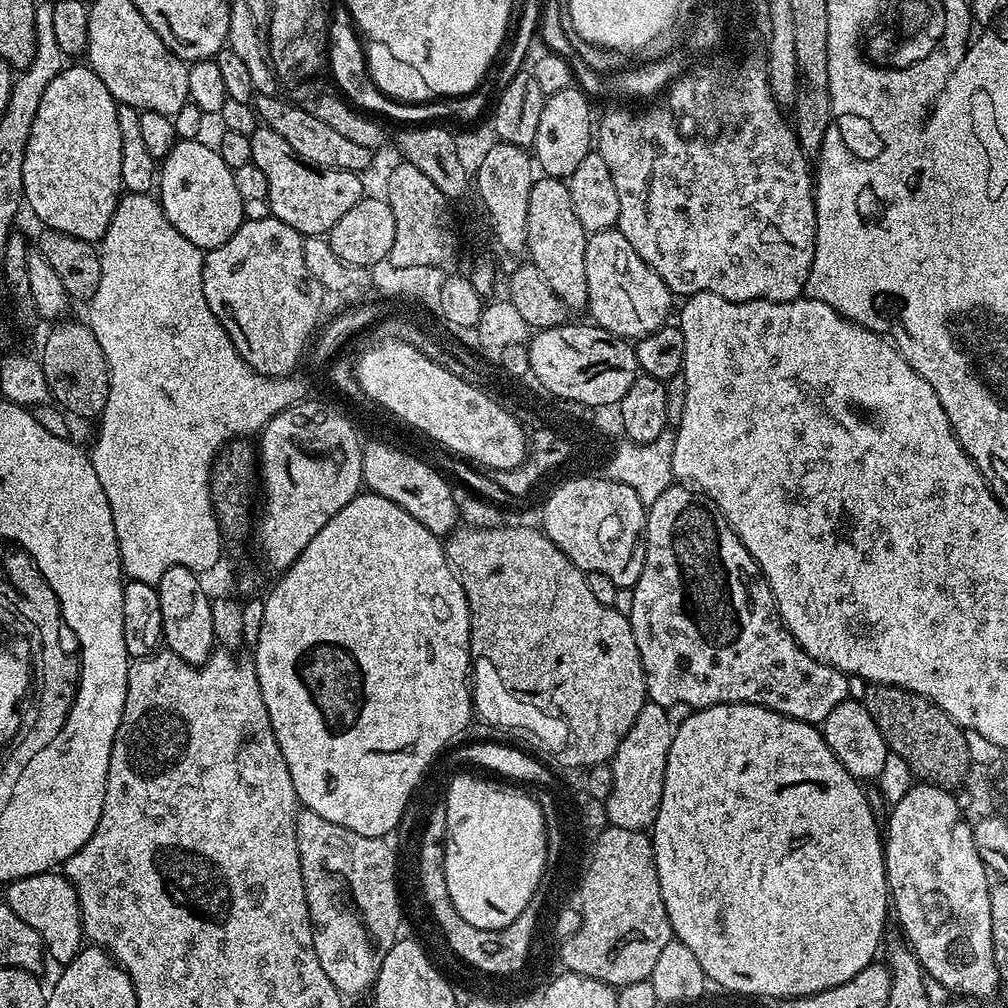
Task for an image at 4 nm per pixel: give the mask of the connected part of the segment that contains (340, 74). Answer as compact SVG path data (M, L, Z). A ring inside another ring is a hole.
M342 2L337 3L337 8L331 9L330 12L326 68L327 71L332 71L332 80L340 87L336 88L344 100L357 109L363 110L368 114L375 114L380 118L383 118L382 116L389 116L392 120L432 122L437 119L435 116L445 116L443 119L448 122L464 122L460 120L470 120L466 122L472 122L477 119L475 116L484 108L484 96L479 92L480 90L473 90L461 95L459 98L444 98L439 102L425 103L405 103L402 100L396 100L394 97L387 96L372 81L365 56L365 43L361 39L361 33L352 22L352 13L348 11L347 6ZM374 112L377 112L377 114Z

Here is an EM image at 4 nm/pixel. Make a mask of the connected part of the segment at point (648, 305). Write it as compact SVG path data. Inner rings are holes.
M618 230L593 232L586 242L586 290L588 291L587 315L597 328L604 328L616 336L623 336L635 342L642 336L654 334L669 323L668 311L672 308L674 294L662 282L660 275L636 253L634 246Z

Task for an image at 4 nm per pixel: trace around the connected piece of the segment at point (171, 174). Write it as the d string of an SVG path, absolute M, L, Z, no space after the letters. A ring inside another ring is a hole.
M200 138L194 140L177 139L176 145L164 155L164 159L158 168L158 199L162 206L162 210L166 214L166 218L170 218L170 226L174 226L174 230L178 230L178 234L182 234L182 238L194 242L194 246L198 246L201 250L207 250L209 248L222 246L227 240L229 240L229 238L240 229L241 224L244 223L246 213L244 213L244 200L240 197L240 188L236 185L236 177L238 177L237 173L222 160L217 149L213 147L212 144L211 146L203 144L202 141L203 139Z

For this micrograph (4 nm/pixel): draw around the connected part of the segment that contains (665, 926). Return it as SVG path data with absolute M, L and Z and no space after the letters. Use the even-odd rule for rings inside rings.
M608 826L608 835L604 835L600 840L594 864L584 882L582 898L584 917L581 926L564 940L564 945L559 945L559 963L564 963L565 965L561 965L569 972L577 972L586 978L598 978L598 982L606 982L613 986L649 979L654 970L654 962L658 962L662 950L666 950L668 943L674 939L666 906L662 902L651 835L647 831L622 830Z

